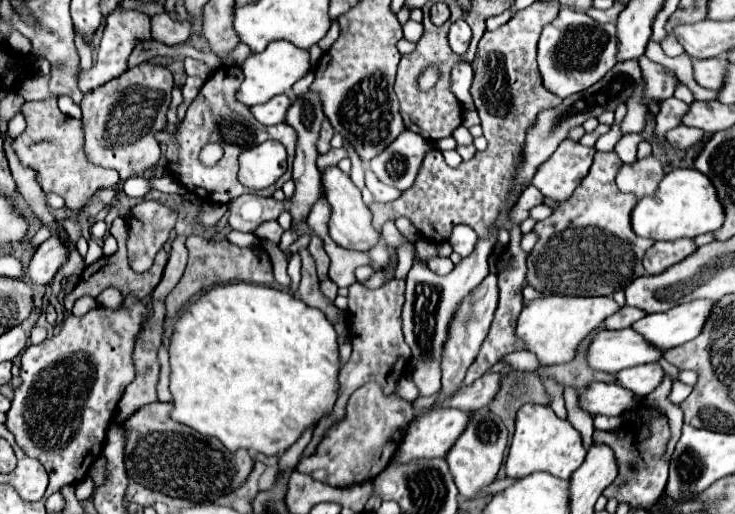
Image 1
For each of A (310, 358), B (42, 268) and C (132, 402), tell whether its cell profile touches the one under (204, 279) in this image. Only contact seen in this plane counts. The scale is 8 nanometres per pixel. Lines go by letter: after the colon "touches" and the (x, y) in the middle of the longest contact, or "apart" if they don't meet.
A: touches (222, 283)
B: apart
C: touches (165, 307)

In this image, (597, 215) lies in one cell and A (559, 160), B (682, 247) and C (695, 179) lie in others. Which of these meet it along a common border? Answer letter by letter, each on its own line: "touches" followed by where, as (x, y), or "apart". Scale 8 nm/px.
A: touches (578, 184)
B: touches (643, 257)
C: touches (632, 228)

